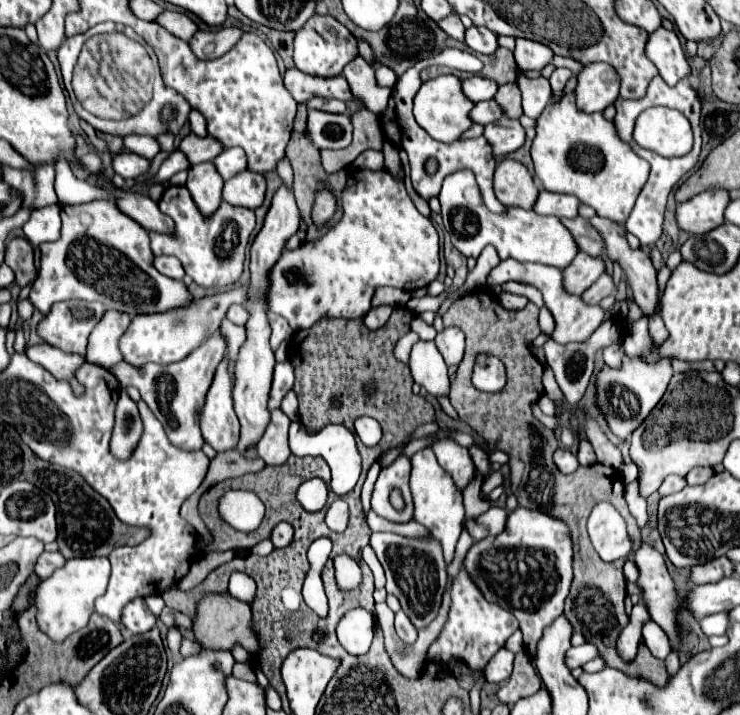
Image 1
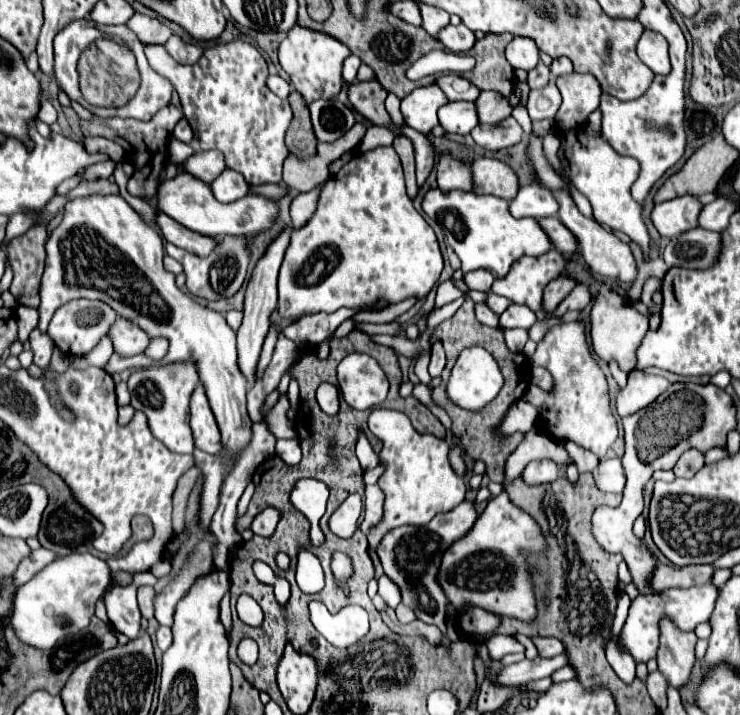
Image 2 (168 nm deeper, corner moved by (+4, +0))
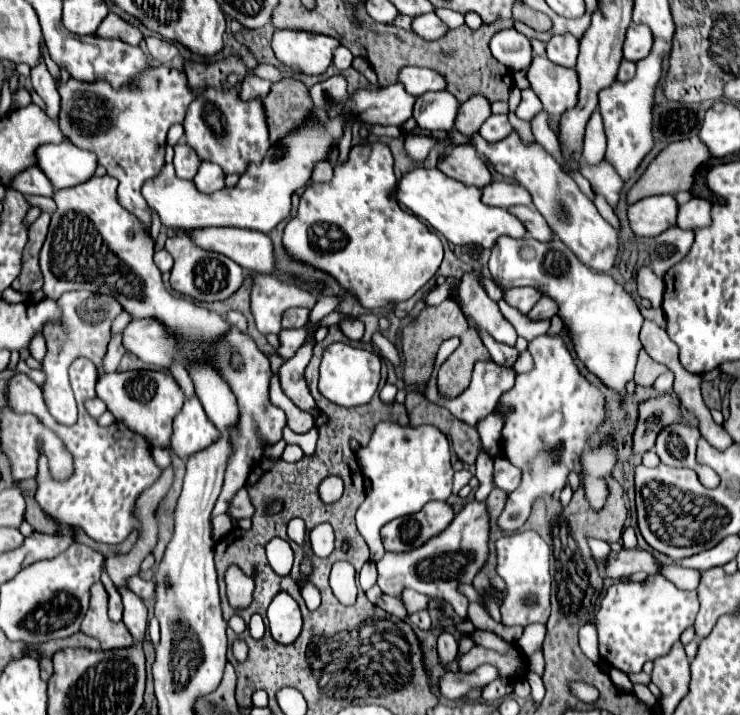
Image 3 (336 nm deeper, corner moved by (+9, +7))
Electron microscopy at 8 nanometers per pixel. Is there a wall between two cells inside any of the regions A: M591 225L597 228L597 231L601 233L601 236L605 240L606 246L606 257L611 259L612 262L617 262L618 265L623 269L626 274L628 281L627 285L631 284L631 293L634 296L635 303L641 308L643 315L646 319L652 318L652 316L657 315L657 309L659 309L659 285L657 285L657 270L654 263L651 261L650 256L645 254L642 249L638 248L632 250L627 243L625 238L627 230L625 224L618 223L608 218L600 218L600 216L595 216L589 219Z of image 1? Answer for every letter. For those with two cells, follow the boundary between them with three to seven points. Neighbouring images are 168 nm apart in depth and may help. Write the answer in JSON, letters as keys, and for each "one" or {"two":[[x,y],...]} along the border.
{"A":"one"}

